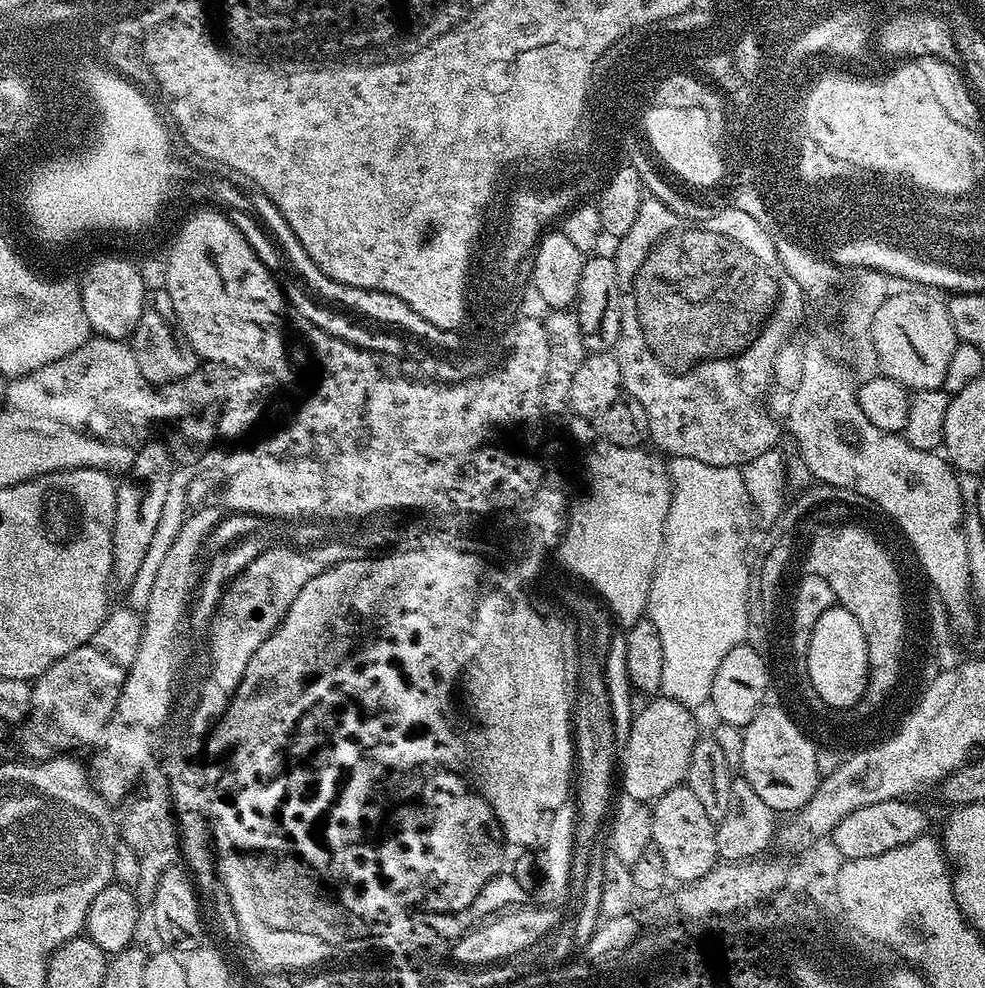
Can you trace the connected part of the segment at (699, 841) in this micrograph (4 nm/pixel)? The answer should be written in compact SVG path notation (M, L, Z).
M686 786L672 788L651 809L652 843L666 861L666 870L673 881L691 882L702 878L718 864L716 855L717 825L702 810L702 802L694 790Z

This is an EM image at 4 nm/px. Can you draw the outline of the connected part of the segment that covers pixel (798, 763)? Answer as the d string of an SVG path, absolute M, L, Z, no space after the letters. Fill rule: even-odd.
M772 707L776 708L761 708L759 714L743 728L739 771L742 779L750 782L754 794L758 794L758 798L762 798L762 802L766 802L766 806L770 806L773 812L796 814L810 802L820 784L821 776L815 762L818 748L783 707Z

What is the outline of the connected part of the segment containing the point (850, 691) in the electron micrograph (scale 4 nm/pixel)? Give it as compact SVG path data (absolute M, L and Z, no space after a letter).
M837 606L818 618L810 638L808 668L814 688L830 706L852 708L863 698L868 682L866 634L850 610Z

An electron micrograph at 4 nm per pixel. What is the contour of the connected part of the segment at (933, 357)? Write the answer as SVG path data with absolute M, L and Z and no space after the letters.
M928 290L897 294L883 301L874 314L872 340L880 371L912 392L944 387L946 369L958 343L947 303L936 296Z

